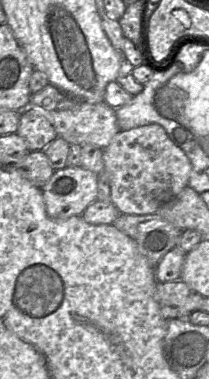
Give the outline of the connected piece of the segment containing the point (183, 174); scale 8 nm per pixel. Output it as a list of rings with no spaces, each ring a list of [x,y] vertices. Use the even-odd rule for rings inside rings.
[[[159,124],[119,131],[103,149],[104,170],[110,177],[111,202],[120,214],[148,215],[175,198],[189,183],[192,164]]]

